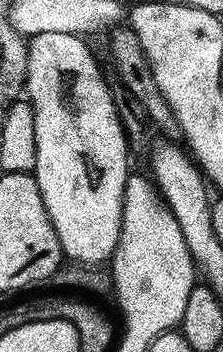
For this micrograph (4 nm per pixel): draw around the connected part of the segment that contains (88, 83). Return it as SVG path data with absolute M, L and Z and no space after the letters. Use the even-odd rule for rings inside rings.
M41 29L37 36L29 39L29 60L27 61L27 77L25 78L25 89L28 102L33 105L35 115L35 149L37 150L37 166L35 168L35 178L41 196L43 205L49 214L51 225L61 242L61 250L74 264L101 265L113 258L113 251L120 233L121 202L124 197L124 183L127 175L130 174L129 154L130 148L127 146L127 136L123 126L122 116L117 116L117 107L113 104L113 95L109 92L109 87L105 84L105 79L101 76L101 67L97 64L89 47L80 39L73 35L72 30L55 31L52 29Z

